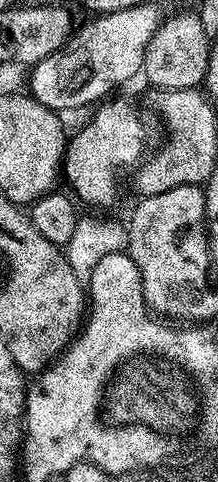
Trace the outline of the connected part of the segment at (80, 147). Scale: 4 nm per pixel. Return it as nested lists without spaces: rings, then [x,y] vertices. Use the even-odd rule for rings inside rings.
[[[114,100],[103,101],[101,105],[93,111],[95,114],[91,116],[90,122],[84,123],[83,126],[79,128],[78,135],[76,135],[75,138],[73,135],[66,143],[66,156],[64,159],[65,181],[67,178],[71,186],[69,189],[73,191],[79,199],[82,197],[86,202],[112,201],[114,198],[114,173],[116,173],[121,166],[126,166],[129,162],[134,161],[134,163],[137,163],[139,159],[143,157],[141,120],[134,115],[134,110],[128,103],[110,101]]]

